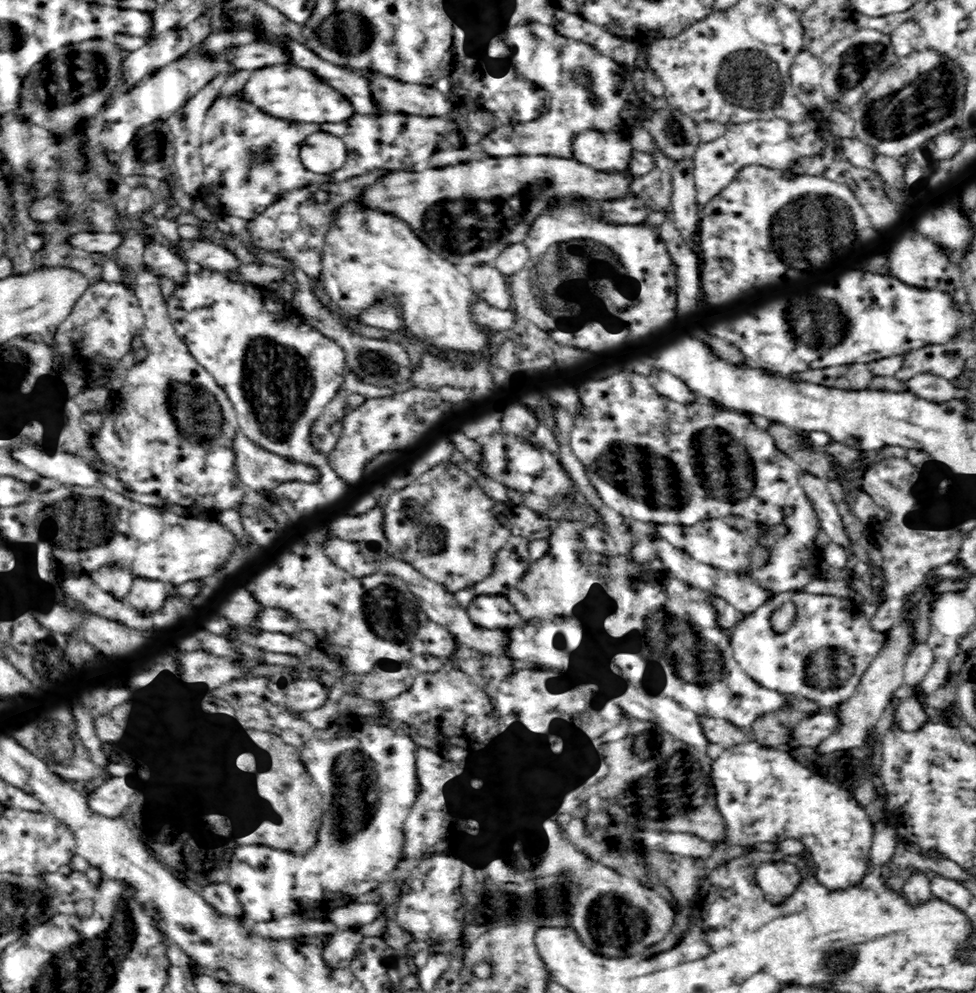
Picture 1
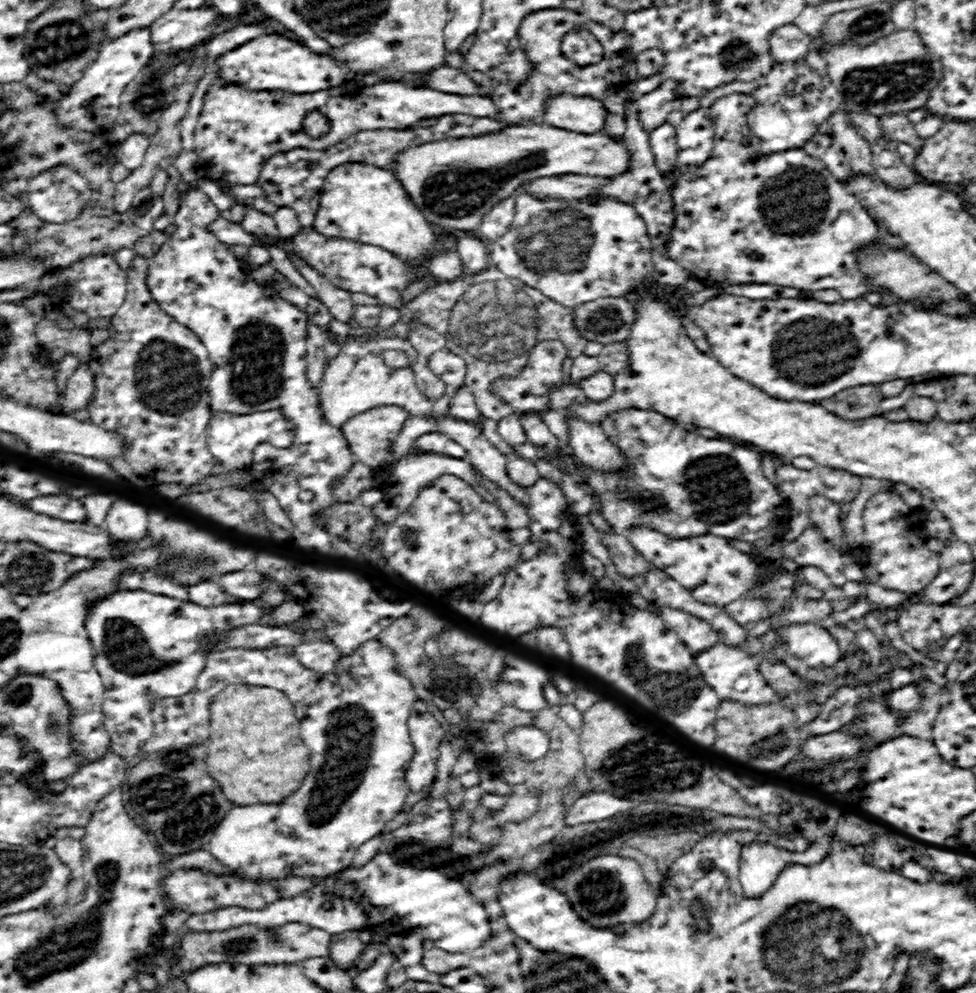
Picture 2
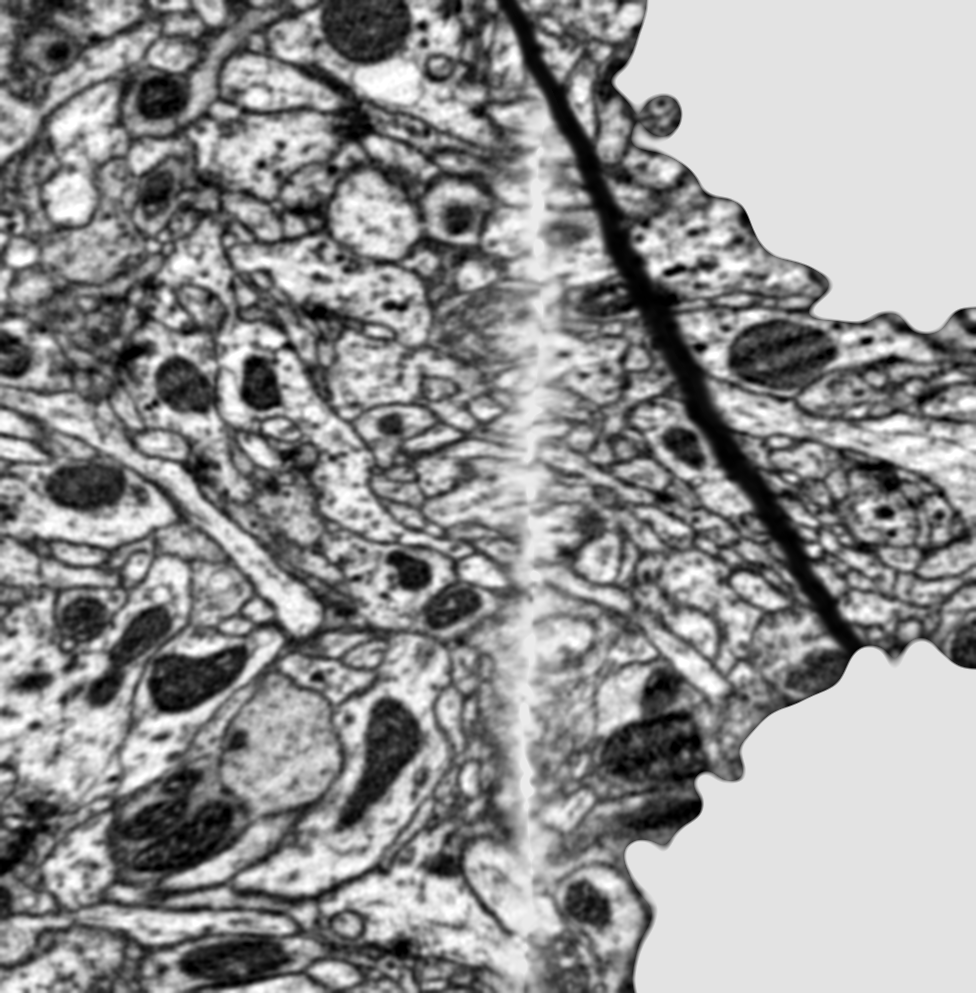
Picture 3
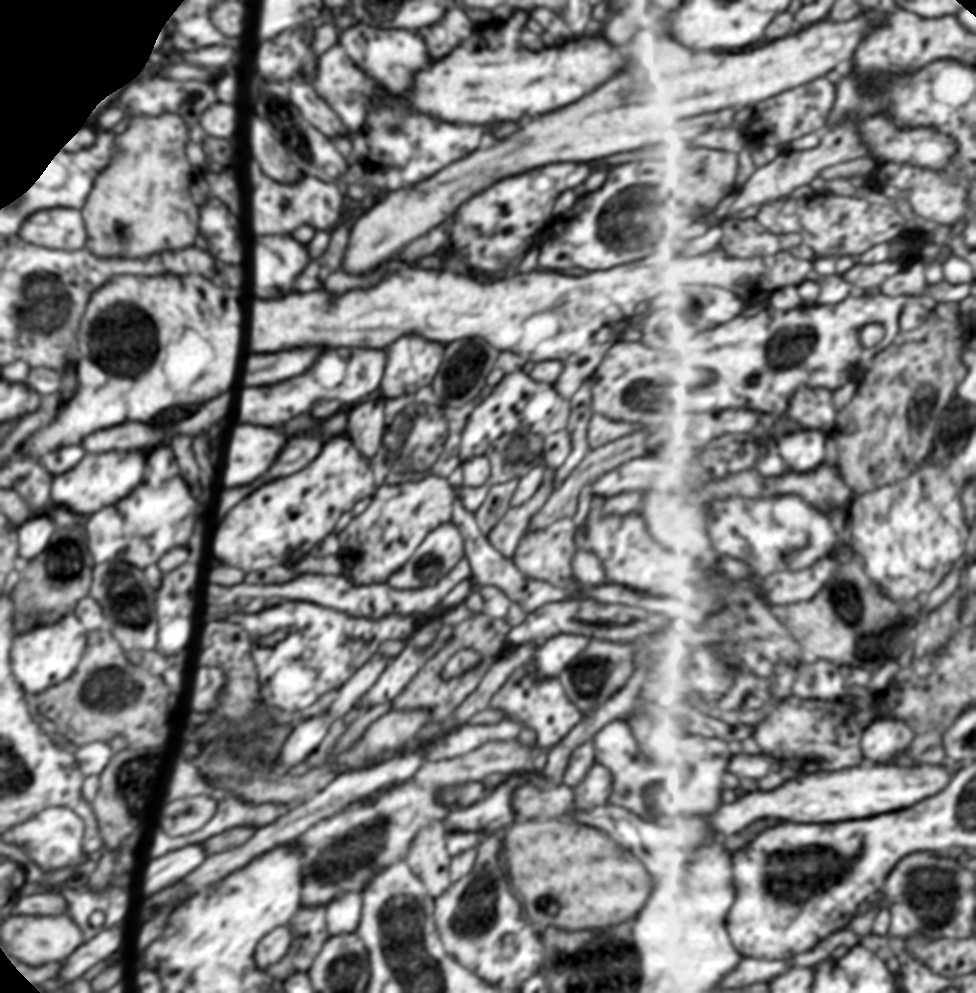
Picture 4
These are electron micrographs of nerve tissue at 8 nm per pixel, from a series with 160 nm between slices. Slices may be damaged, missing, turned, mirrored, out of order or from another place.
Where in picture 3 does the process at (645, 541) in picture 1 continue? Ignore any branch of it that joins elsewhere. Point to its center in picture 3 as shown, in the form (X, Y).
(647, 473)

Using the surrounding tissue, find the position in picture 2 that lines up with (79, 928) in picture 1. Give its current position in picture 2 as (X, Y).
(64, 901)

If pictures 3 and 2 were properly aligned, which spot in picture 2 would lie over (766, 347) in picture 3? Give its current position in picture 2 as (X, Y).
(799, 342)

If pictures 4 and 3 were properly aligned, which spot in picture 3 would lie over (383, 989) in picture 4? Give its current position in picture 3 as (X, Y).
(87, 660)

